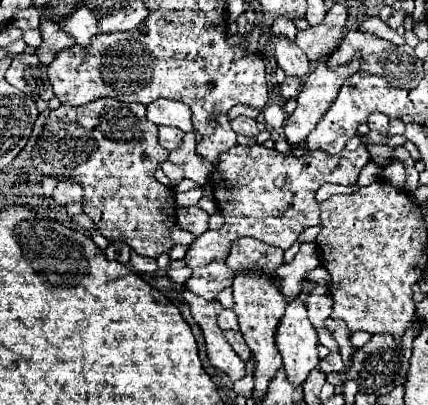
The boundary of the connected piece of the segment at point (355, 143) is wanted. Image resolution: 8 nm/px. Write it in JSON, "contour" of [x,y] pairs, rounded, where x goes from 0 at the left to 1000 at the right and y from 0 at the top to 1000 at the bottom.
{"contour":[[[825,338],[787,383],[717,373],[708,388],[689,388],[680,373],[652,378],[614,358],[549,358],[544,368],[516,378],[488,447],[507,516],[526,536],[526,556],[512,570],[479,570],[460,585],[432,635],[437,659],[479,659],[498,640],[526,640],[544,595],[558,585],[591,585],[624,605],[675,615],[708,565],[750,551],[745,501],[736,496],[741,467],[755,452],[829,457],[857,402],[862,373],[843,338]]]}

